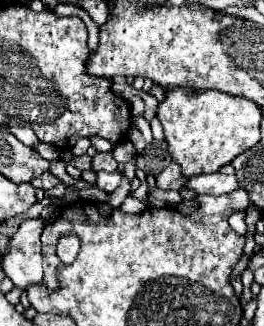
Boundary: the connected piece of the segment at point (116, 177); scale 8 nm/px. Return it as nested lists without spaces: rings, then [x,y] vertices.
[[[101,171],[101,173],[97,173],[97,187],[105,193],[111,193],[121,185],[121,179],[123,179],[121,171],[113,171],[113,173]]]

